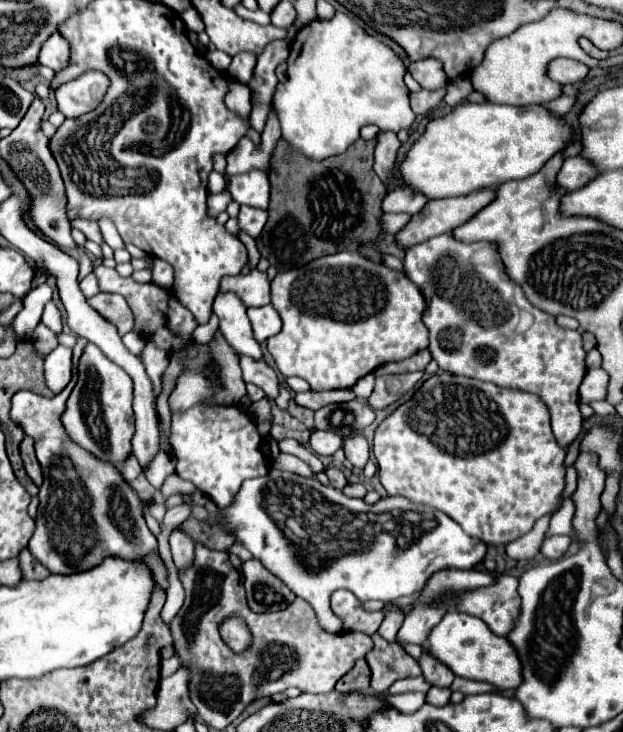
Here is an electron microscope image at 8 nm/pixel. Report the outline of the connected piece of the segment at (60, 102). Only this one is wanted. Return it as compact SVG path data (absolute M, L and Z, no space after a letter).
M89 70L79 78L61 84L55 90L57 108L59 112L65 114L65 118L79 118L81 114L87 114L101 104L107 86L109 86L107 74L99 70Z

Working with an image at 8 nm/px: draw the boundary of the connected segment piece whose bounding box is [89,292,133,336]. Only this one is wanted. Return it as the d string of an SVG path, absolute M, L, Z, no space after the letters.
M99 292L99 294L91 296L89 302L95 310L99 310L101 316L105 316L109 322L113 322L117 326L121 336L133 328L133 312L121 294Z

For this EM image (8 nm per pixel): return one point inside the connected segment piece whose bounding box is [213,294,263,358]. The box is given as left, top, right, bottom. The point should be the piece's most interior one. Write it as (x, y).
(235, 327)

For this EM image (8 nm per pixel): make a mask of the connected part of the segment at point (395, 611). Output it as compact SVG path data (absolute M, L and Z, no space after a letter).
M387 604L387 606L383 608L383 612L385 612L385 618L383 618L383 622L381 622L379 634L381 634L385 640L395 642L397 632L399 632L399 628L401 628L401 624L403 624L405 614L399 614L399 606L395 606L395 604Z

